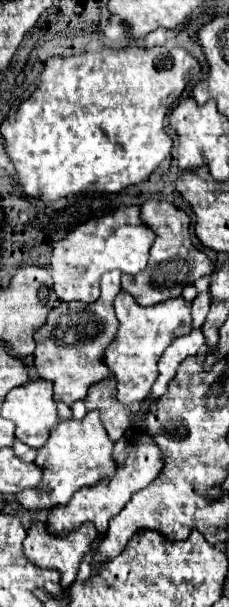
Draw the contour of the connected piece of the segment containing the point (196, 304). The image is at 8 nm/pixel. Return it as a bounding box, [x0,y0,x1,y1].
[192,293,210,327]

